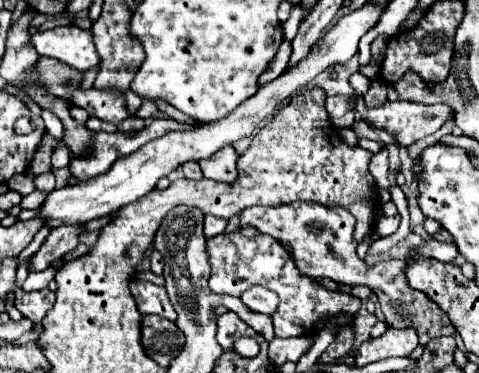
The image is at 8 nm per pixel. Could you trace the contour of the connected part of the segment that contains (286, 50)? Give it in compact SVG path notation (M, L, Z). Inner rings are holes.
M283 41L277 55L273 57L273 61L269 63L269 67L265 69L265 73L261 73L261 79L259 79L259 85L265 85L267 81L273 81L277 79L285 69L287 69L287 61L291 57L291 43L289 41Z

